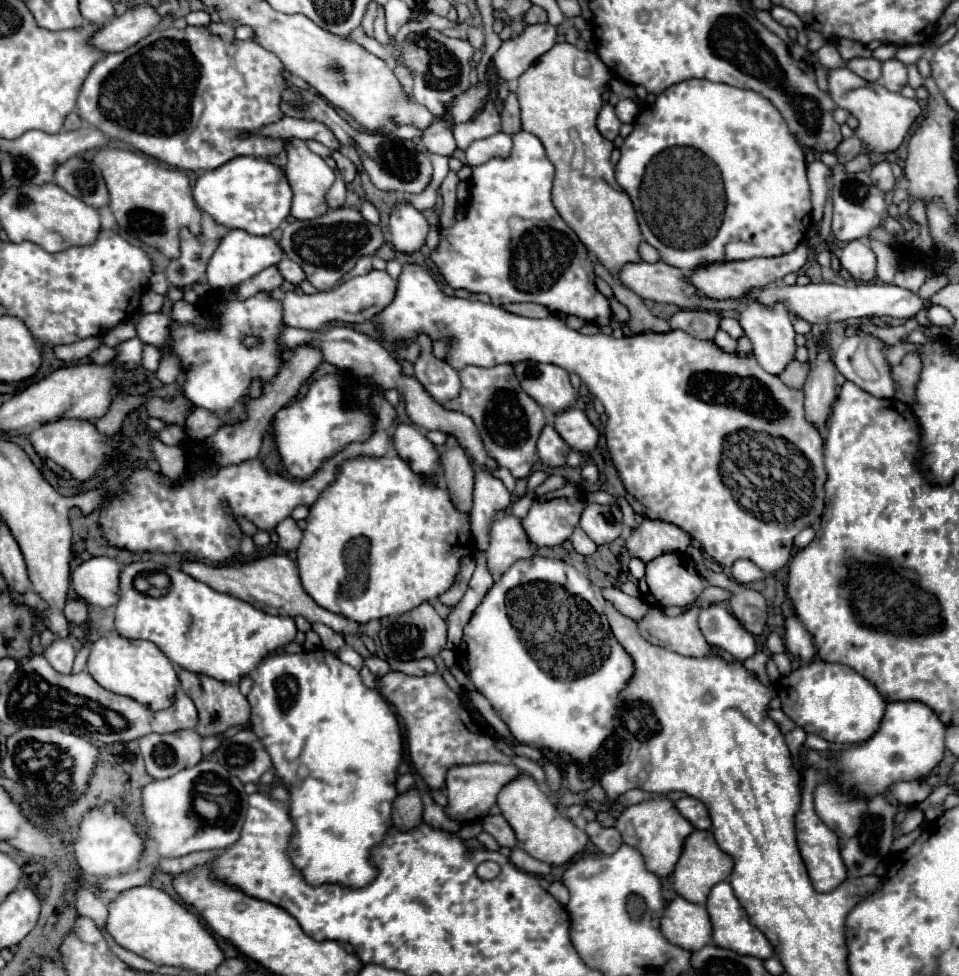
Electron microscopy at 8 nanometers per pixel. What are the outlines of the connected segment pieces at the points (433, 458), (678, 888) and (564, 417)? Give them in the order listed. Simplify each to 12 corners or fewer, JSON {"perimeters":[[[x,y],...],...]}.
{"perimeters":[[[397,424],[393,448],[413,472],[435,478],[439,452],[417,426]],[[693,830],[673,870],[673,888],[705,904],[731,876],[733,860],[711,830]],[[577,408],[557,412],[553,426],[573,450],[591,454],[597,428]]]}

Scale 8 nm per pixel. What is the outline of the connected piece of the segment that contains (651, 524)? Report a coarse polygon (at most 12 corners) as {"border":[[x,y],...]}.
{"border":[[651,518],[631,530],[629,554],[643,562],[685,552],[679,526]]}

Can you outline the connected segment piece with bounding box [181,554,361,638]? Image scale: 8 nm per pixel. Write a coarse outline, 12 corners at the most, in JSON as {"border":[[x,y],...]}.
{"border":[[267,556],[181,570],[257,610],[303,616],[361,638],[359,626],[315,604],[295,562]]}

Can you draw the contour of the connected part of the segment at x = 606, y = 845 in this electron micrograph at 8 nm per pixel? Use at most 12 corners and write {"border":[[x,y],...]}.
{"border":[[597,820],[583,830],[601,854],[613,854],[623,844],[617,828]]}

